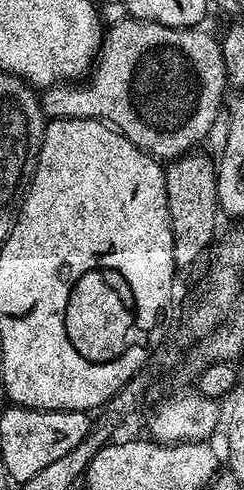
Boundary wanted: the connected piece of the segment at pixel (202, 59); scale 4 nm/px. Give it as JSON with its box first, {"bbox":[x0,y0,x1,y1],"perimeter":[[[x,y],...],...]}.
{"bbox":[40,18,227,161],"perimeter":[[[124,18],[119,20],[110,31],[108,28],[104,32],[101,50],[98,51],[96,60],[84,81],[66,81],[57,84],[55,87],[46,87],[40,92],[41,111],[44,113],[46,120],[49,121],[54,119],[97,119],[100,123],[108,123],[120,135],[127,137],[127,141],[134,143],[140,151],[145,151],[158,161],[168,161],[177,159],[180,155],[188,155],[190,151],[202,146],[200,143],[208,137],[209,130],[216,125],[217,114],[221,111],[221,102],[225,99],[227,80],[225,78],[225,70],[223,69],[221,44],[214,36],[212,39],[207,32],[201,31],[205,29],[198,29],[197,27],[168,27],[167,25],[159,25],[158,23],[143,21],[142,19]]]}

